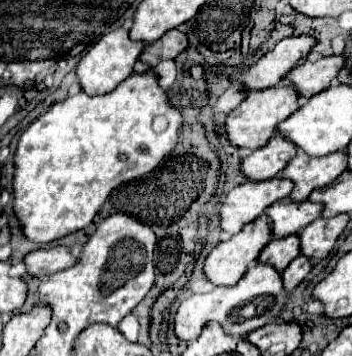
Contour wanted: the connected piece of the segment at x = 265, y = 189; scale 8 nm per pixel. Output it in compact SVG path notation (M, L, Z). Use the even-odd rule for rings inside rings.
M274 177L266 181L246 181L244 185L232 189L220 209L222 229L230 233L240 233L244 225L260 217L274 201L288 197L294 183L284 177Z

